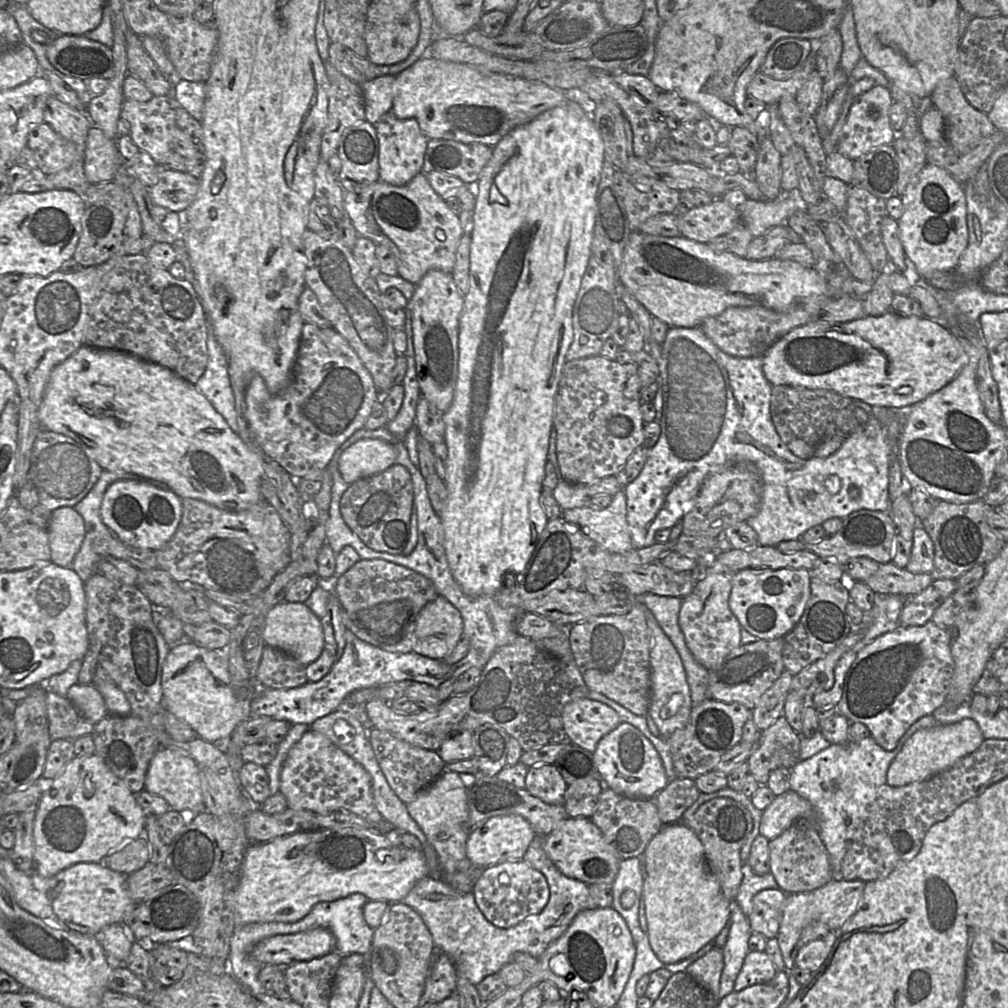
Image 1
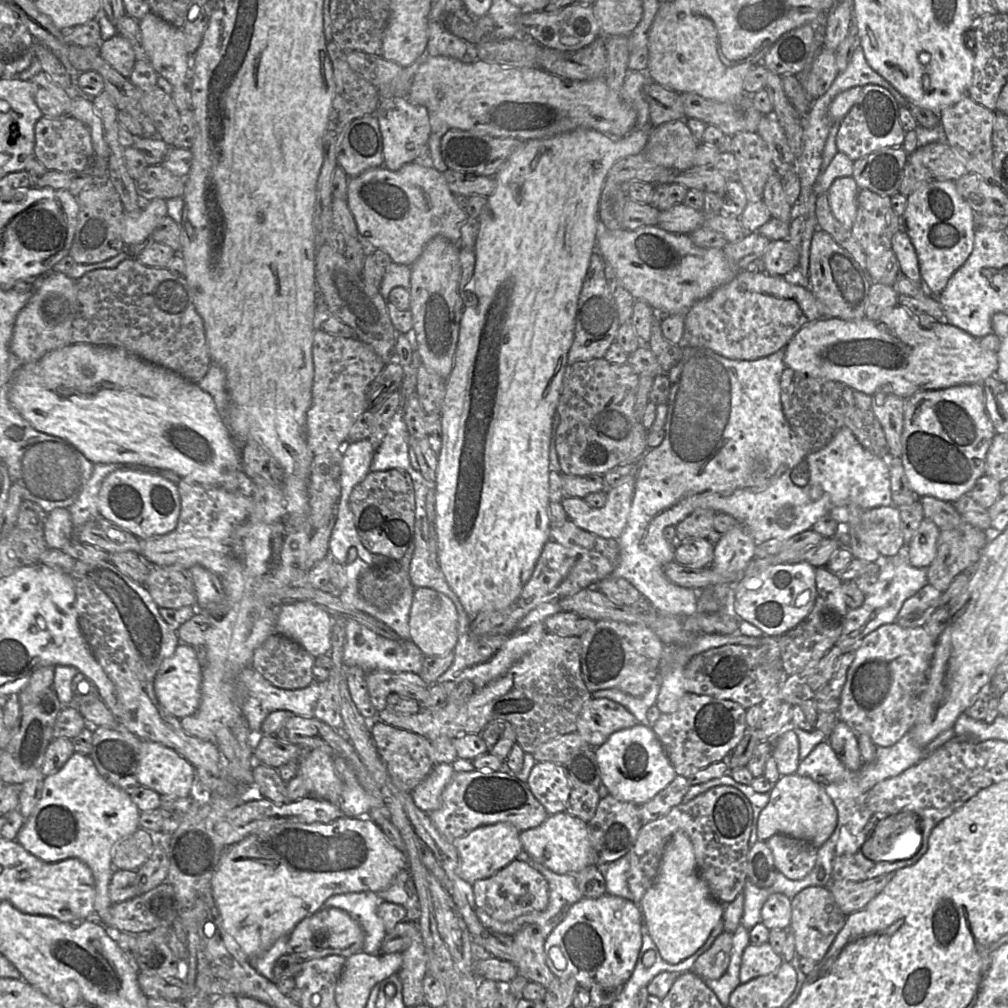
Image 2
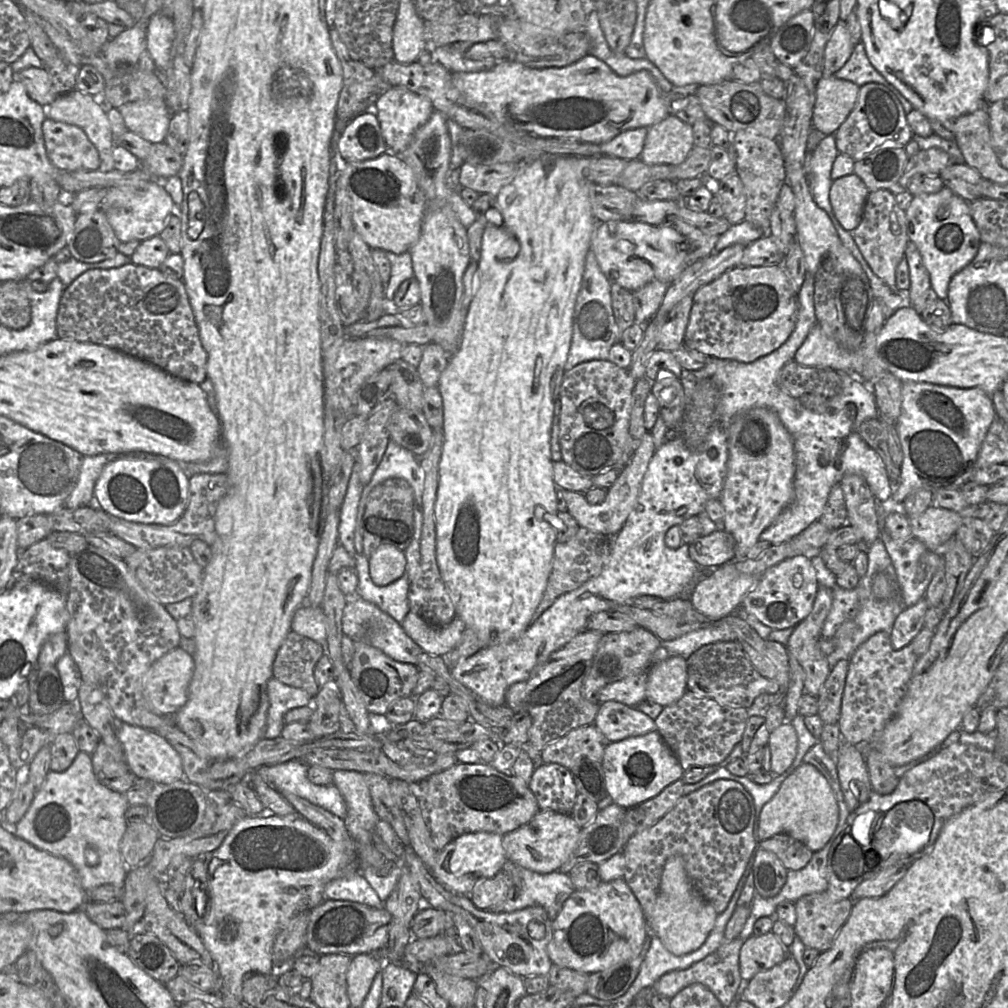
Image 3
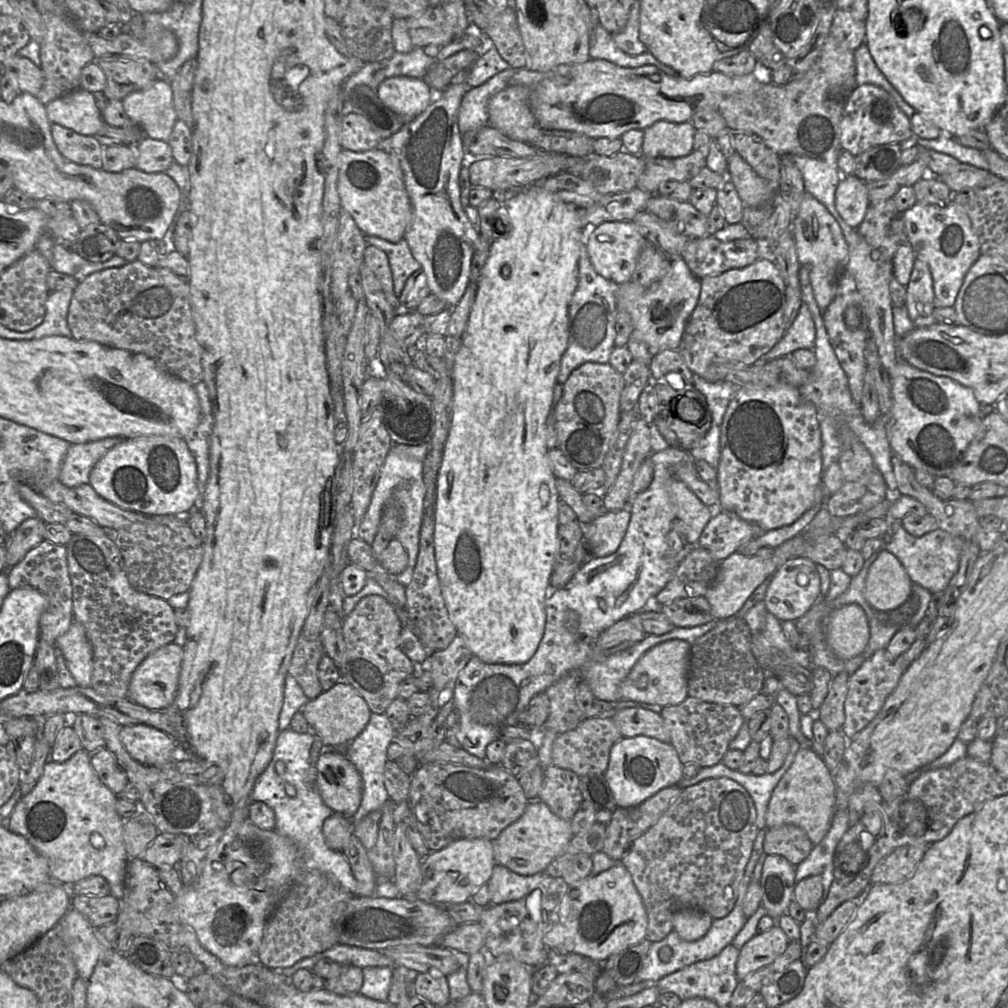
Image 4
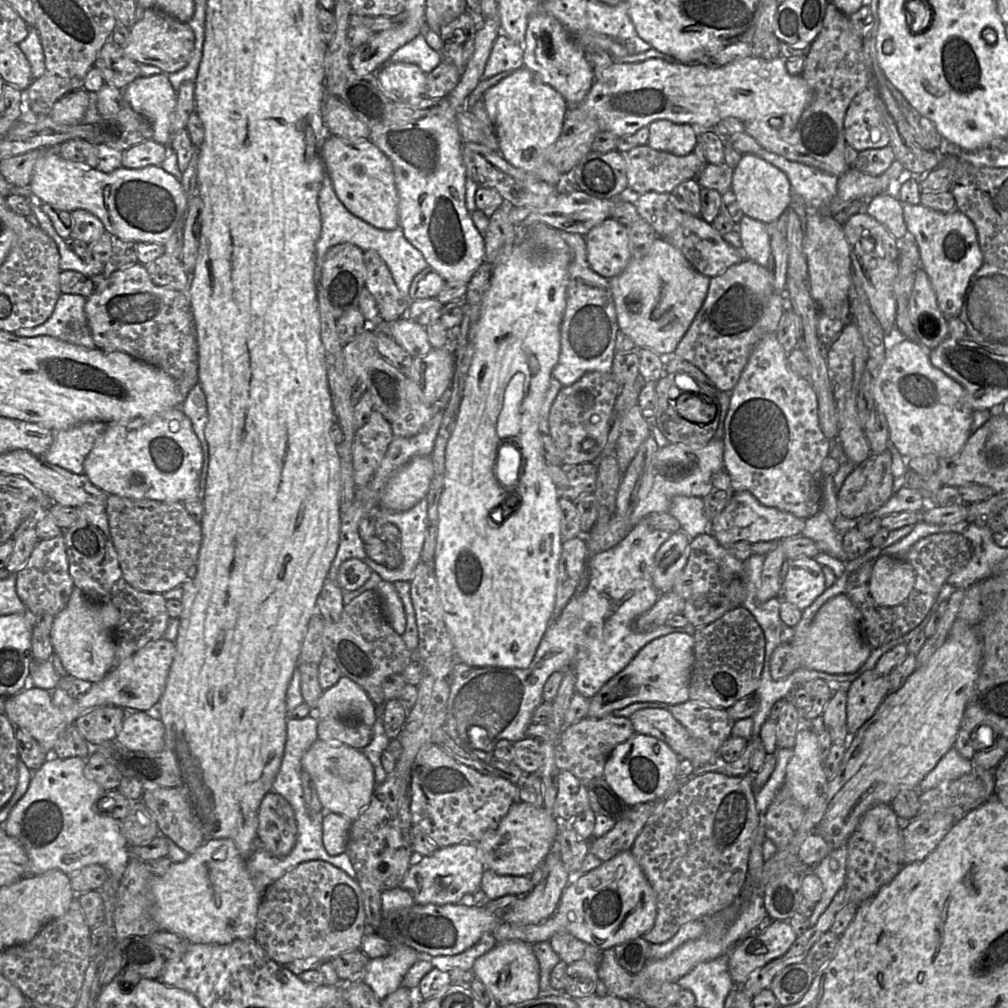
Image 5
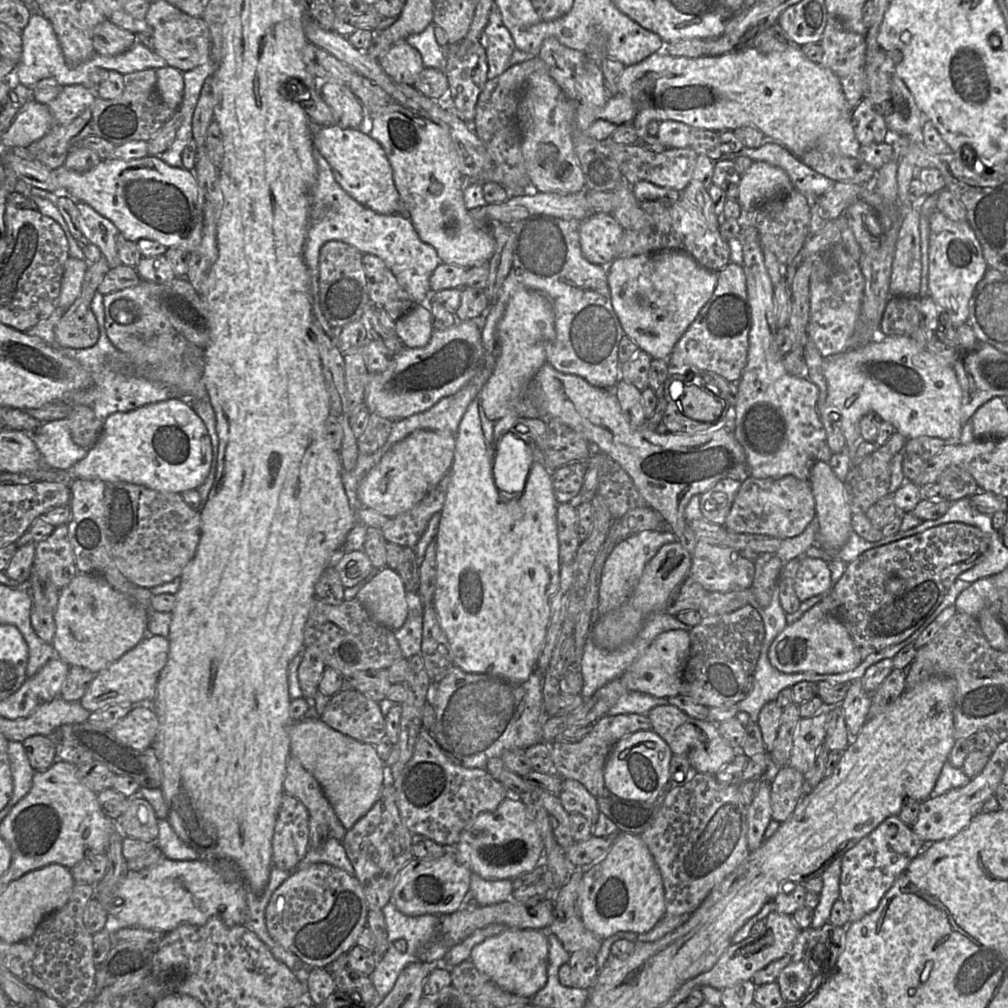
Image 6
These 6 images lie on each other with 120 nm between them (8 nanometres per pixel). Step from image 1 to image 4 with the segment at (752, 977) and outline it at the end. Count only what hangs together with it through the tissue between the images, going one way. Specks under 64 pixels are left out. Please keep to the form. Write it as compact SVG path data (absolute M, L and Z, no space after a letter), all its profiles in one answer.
M778 925L754 935L740 950L736 963L739 981L773 963L786 950L790 940Z

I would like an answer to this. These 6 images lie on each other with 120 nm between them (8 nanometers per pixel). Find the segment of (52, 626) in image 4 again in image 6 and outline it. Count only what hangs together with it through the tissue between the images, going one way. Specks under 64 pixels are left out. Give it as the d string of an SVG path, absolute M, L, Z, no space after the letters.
M67 524L55 527L51 535L36 543L31 576L47 577L61 590L77 572Z

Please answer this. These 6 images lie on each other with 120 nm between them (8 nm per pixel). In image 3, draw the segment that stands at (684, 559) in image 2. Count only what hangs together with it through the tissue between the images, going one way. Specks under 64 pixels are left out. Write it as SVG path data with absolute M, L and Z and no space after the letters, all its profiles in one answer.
M718 528L711 534L700 536L690 543L689 556L703 570L712 570L735 560L735 540L723 528Z

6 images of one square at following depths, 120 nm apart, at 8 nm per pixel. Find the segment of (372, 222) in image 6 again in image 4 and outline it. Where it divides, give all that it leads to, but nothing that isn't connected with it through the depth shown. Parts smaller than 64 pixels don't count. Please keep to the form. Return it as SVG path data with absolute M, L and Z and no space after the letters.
M365 236L365 239L367 245L376 246L386 253L392 272L394 293L399 297L407 279L413 272L421 270L421 264L413 257L405 238L397 243L374 236Z

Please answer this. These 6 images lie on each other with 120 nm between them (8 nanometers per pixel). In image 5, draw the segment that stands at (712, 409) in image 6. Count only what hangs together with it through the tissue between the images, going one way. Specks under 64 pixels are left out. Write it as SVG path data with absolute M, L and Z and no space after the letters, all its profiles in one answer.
M683 392L676 400L676 410L684 419L696 423L710 423L717 415L717 407L700 393Z

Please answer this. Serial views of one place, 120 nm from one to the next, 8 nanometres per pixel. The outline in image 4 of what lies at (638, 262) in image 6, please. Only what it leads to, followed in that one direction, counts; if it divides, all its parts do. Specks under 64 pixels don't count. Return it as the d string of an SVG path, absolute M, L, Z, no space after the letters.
M676 258L670 260L666 275L650 287L643 287L632 280L618 285L616 305L630 314L634 327L632 336L643 340L652 352L677 350L700 293L701 280L693 275L682 258Z

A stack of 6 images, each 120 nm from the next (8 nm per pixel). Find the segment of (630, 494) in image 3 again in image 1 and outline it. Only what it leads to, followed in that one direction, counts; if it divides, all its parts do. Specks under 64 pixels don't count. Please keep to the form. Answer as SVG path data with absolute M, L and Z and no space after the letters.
M624 487L612 497L610 505L603 510L596 510L590 506L566 509L562 510L562 517L567 522L576 525L584 535L604 550L619 554L630 551L634 547L627 523L627 502Z

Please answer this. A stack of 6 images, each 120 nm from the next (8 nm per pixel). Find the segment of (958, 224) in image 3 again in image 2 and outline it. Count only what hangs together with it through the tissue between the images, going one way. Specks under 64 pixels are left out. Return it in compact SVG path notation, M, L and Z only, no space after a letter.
M934 179L907 197L906 209L901 217L901 228L913 244L919 261L922 283L926 283L933 296L939 297L951 276L966 262L974 245L974 212L958 193L955 181Z

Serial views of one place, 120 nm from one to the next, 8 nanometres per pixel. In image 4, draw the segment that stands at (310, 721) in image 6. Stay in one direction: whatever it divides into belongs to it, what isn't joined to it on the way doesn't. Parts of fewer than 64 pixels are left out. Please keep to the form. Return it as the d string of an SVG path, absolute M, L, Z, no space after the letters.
M324 749L316 762L316 787L334 813L348 817L356 813L363 793L362 778L355 765L337 749Z

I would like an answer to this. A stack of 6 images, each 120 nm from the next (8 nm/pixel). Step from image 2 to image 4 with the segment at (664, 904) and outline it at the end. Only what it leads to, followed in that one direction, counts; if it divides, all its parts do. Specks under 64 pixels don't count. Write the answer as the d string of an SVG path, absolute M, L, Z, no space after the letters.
M683 908L674 914L673 931L685 941L695 941L708 932L712 921L713 917L708 913L693 908Z

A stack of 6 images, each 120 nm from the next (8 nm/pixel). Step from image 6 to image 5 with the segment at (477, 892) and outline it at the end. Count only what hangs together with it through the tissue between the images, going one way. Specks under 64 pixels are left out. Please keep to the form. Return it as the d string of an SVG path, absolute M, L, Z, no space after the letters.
M486 869L482 876L480 888L491 901L505 895L524 896L534 886L527 876L499 875Z

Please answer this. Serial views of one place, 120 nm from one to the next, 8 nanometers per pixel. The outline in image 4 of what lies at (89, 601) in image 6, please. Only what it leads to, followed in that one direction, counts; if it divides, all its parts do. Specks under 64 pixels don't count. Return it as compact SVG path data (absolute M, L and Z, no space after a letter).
M73 621L68 631L56 641L62 650L67 667L79 686L91 685L93 649L86 637L84 627Z

